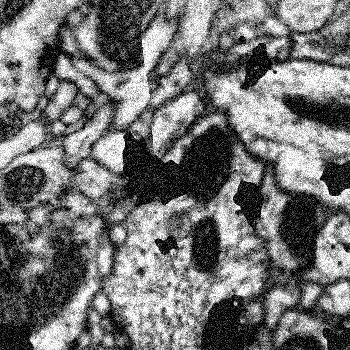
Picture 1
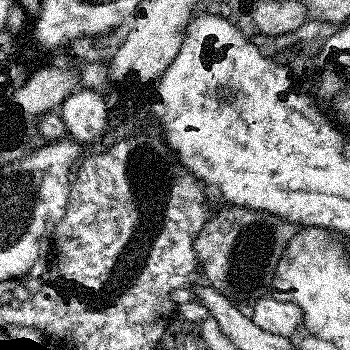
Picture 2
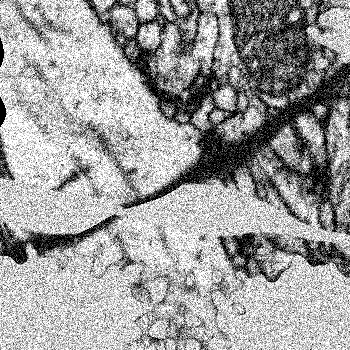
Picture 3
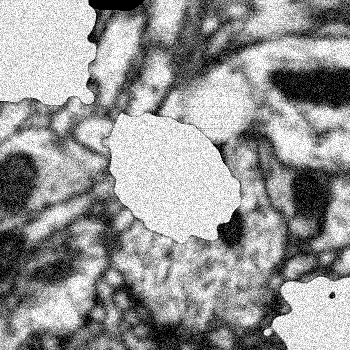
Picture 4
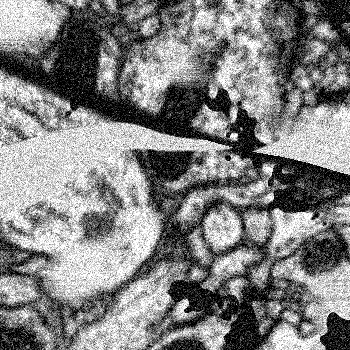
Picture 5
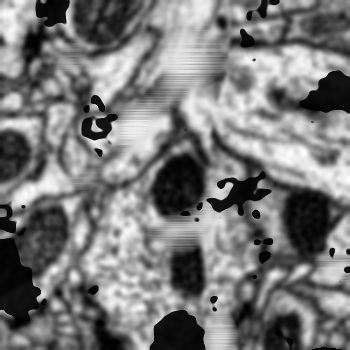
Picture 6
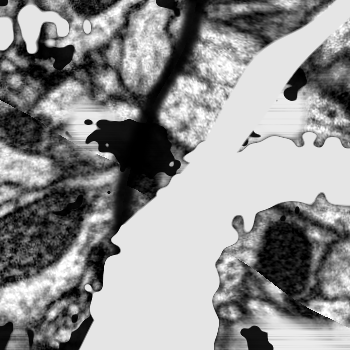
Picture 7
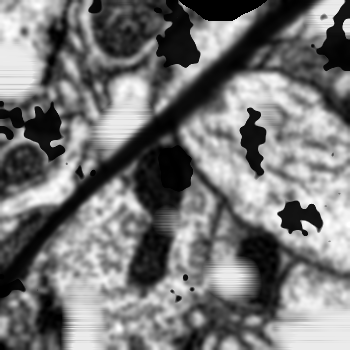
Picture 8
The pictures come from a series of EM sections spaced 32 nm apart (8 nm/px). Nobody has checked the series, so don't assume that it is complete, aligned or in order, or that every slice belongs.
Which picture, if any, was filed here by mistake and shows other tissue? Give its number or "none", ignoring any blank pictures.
3

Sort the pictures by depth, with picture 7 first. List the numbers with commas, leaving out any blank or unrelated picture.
7, 2, 5, 8, 6, 1, 4

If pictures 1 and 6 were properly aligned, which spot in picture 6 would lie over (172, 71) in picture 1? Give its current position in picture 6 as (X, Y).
(154, 82)

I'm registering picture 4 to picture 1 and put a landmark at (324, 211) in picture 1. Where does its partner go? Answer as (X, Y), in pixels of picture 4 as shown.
(334, 182)

